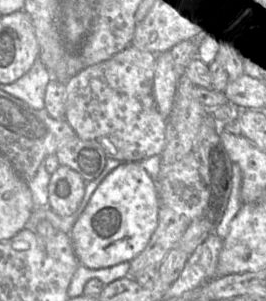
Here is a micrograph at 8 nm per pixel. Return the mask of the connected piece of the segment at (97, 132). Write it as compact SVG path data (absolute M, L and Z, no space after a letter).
M133 43L111 58L88 66L66 83L65 119L76 135L93 140L104 149L108 158L141 161L161 154L166 147L167 118L157 108L154 98L154 77L159 54L141 50Z

